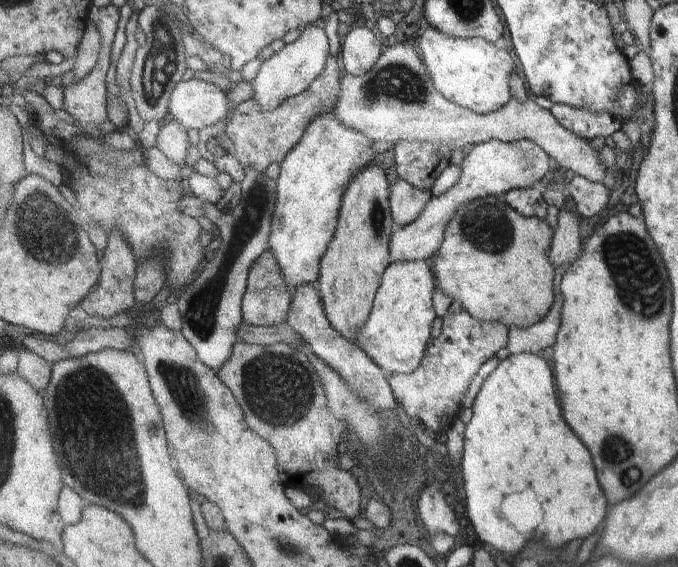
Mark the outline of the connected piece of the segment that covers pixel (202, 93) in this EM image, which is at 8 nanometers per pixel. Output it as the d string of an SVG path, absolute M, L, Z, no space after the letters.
M188 79L177 84L171 94L170 112L173 119L181 122L183 128L215 126L221 120L230 118L227 91L217 85L199 79Z

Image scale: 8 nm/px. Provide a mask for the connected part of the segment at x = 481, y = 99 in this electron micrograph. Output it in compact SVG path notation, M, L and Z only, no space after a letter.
M429 27L418 44L435 86L447 100L480 115L497 112L511 102L511 74L517 68L511 54L501 44L483 37L451 38L437 28Z

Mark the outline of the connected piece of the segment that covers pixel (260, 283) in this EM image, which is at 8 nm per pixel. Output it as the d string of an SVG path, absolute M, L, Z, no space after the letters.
M267 250L258 259L249 271L247 292L242 304L242 313L244 321L247 324L267 327L284 323L290 312L290 302L292 300L292 291L289 284L281 272L281 266L273 252Z

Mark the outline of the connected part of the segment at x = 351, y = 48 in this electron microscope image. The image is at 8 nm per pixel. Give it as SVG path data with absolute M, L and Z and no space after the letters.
M364 26L351 29L341 40L342 60L346 72L353 76L363 76L371 72L383 54L381 44L381 36L372 28Z

